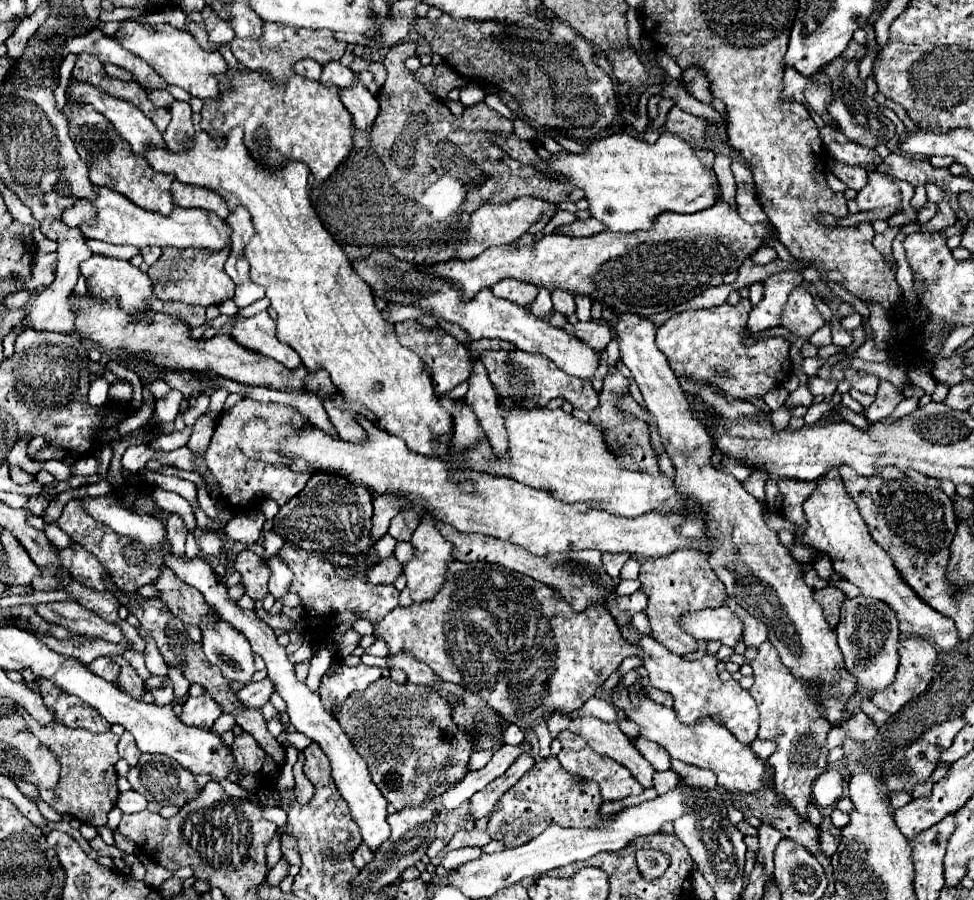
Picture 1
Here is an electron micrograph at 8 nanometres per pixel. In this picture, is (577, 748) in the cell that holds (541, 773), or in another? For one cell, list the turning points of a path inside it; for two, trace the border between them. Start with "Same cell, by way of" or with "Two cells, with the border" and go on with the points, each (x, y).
Two cells, with the border (557, 756), (566, 772), (569, 772), (572, 776), (597, 782), (602, 798), (605, 801)

